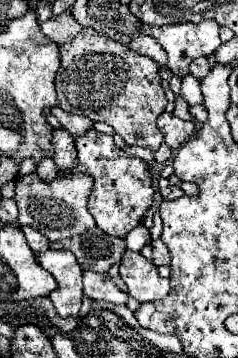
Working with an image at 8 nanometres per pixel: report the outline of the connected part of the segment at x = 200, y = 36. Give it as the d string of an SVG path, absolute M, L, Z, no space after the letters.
M214 20L154 28L142 24L140 30L152 36L164 48L168 56L168 68L178 78L184 78L188 74L188 66L192 60L200 56L210 56L222 44L218 36L218 24Z

